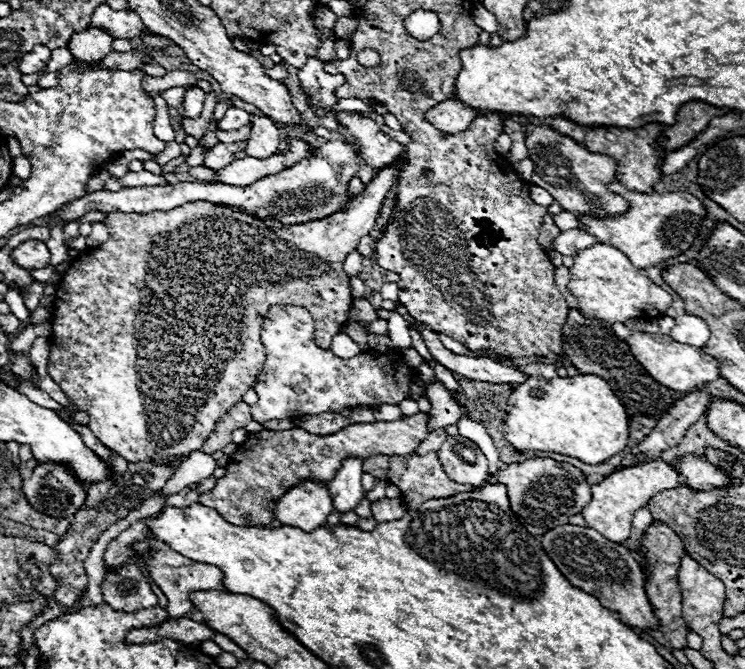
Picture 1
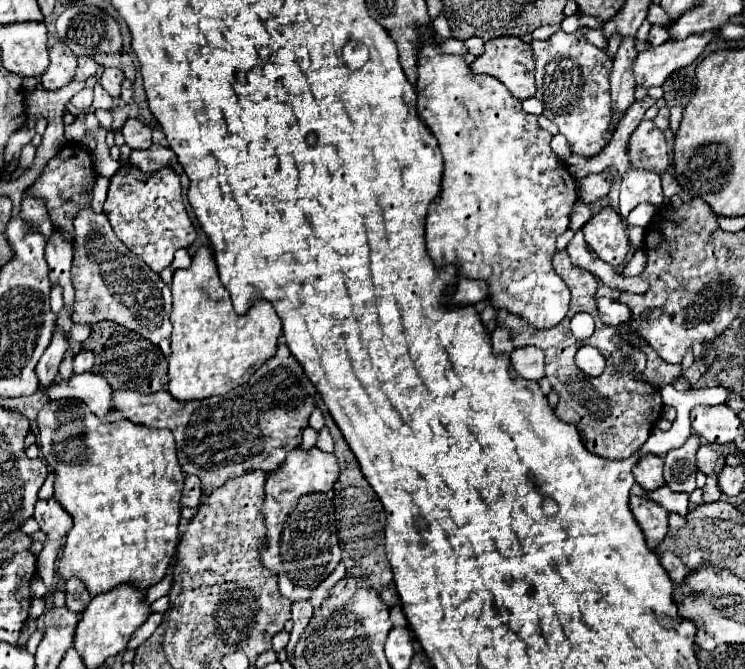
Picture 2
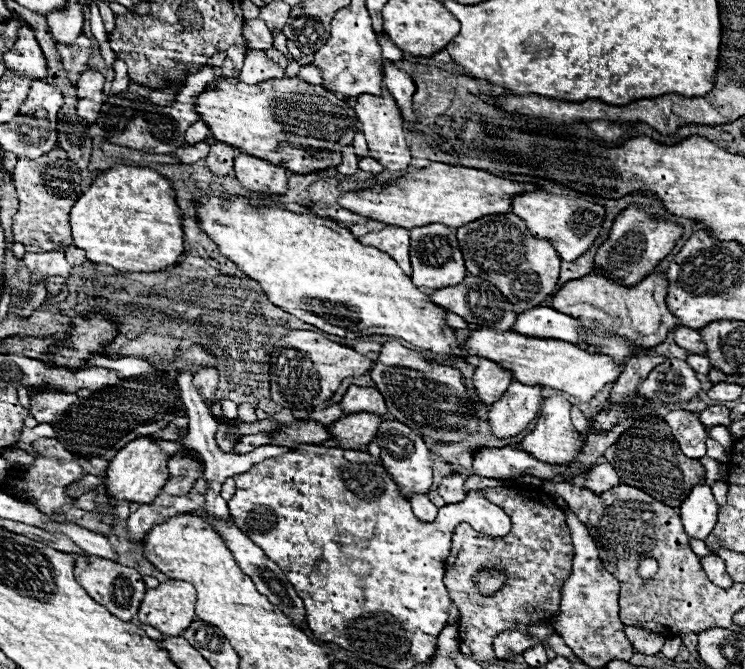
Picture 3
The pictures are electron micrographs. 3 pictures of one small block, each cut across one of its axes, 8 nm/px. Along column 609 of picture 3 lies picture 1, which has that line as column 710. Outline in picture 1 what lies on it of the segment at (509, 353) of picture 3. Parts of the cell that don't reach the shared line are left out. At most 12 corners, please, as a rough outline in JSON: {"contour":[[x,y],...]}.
{"contour":[[634,332],[630,352],[662,386],[690,392],[720,362],[666,334]]}

